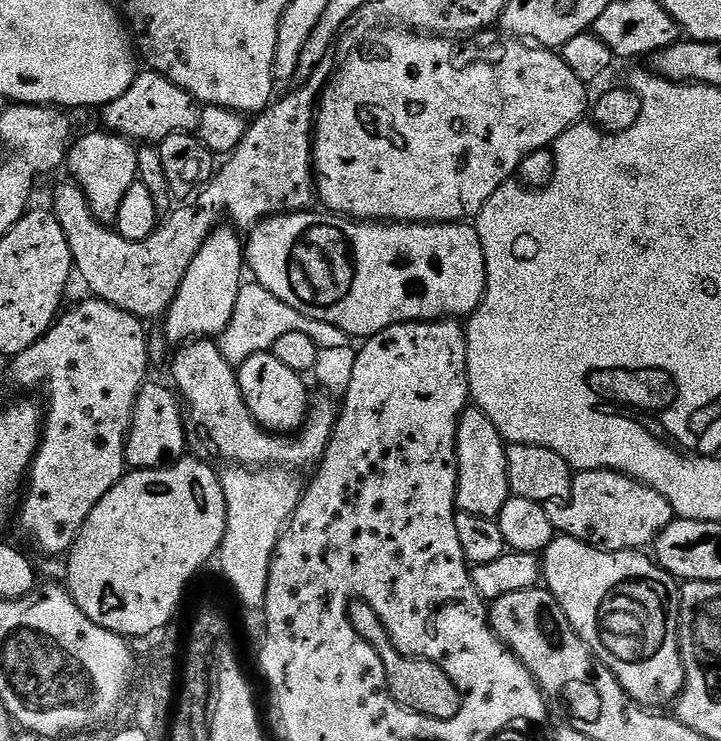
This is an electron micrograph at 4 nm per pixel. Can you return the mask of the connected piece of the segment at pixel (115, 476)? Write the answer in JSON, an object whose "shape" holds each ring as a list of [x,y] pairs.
{"shape":[[[87,299],[77,308],[69,307],[49,332],[30,346],[30,350],[22,350],[22,354],[11,357],[9,364],[12,365],[8,368],[8,380],[14,387],[44,388],[48,395],[40,449],[36,451],[26,477],[26,495],[18,512],[21,530],[48,556],[63,557],[71,552],[94,506],[98,506],[98,502],[102,502],[102,498],[106,498],[112,487],[126,475],[128,431],[138,394],[149,379],[150,336],[144,333],[145,321],[126,310],[118,310],[118,306],[105,300]]]}

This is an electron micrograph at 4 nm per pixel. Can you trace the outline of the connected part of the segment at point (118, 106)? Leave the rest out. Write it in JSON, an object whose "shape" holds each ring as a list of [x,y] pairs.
{"shape":[[[144,70],[137,75],[130,90],[122,94],[122,98],[114,98],[114,102],[103,105],[103,127],[109,132],[127,137],[132,142],[156,146],[175,132],[195,133],[200,121],[200,110],[201,105],[189,92],[174,86],[174,82],[157,72]]]}

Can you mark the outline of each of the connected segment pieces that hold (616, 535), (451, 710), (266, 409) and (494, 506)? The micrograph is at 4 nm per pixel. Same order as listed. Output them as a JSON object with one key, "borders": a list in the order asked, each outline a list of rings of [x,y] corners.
{"borders":[[[[590,470],[589,472],[576,472],[572,478],[568,499],[559,504],[553,502],[547,505],[550,522],[561,536],[569,536],[578,542],[586,542],[593,546],[599,546],[605,552],[631,552],[644,550],[655,545],[656,539],[670,526],[674,519],[674,513],[670,502],[658,494],[656,488],[650,488],[646,484],[625,476],[622,472],[610,470]]],[[[353,599],[348,606],[348,617],[350,626],[354,626],[358,635],[367,644],[374,646],[378,658],[382,658],[382,666],[386,670],[386,686],[398,706],[435,720],[452,720],[460,713],[464,699],[460,696],[458,686],[454,686],[452,679],[434,662],[423,656],[408,656],[401,652],[386,630],[382,618],[378,618],[374,606],[370,606],[366,600]]],[[[259,352],[254,354],[254,358],[246,358],[246,362],[239,365],[238,375],[242,398],[246,402],[252,417],[263,428],[267,428],[273,434],[299,433],[305,420],[308,419],[310,407],[310,395],[308,396],[308,388],[304,385],[305,377],[301,373],[290,370],[290,366],[282,366],[282,362],[278,362],[278,358],[274,358],[271,352]]],[[[475,406],[460,414],[456,431],[456,506],[459,511],[475,516],[499,517],[510,493],[506,474],[506,442],[498,434],[494,422]]]]}

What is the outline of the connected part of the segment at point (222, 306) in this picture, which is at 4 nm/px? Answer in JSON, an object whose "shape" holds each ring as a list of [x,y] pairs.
{"shape":[[[232,226],[216,228],[190,264],[190,270],[167,310],[162,329],[167,343],[183,346],[194,340],[220,337],[226,326],[230,326],[230,318],[234,318],[234,306],[238,306],[240,287],[245,282],[246,244],[241,233]]]}

